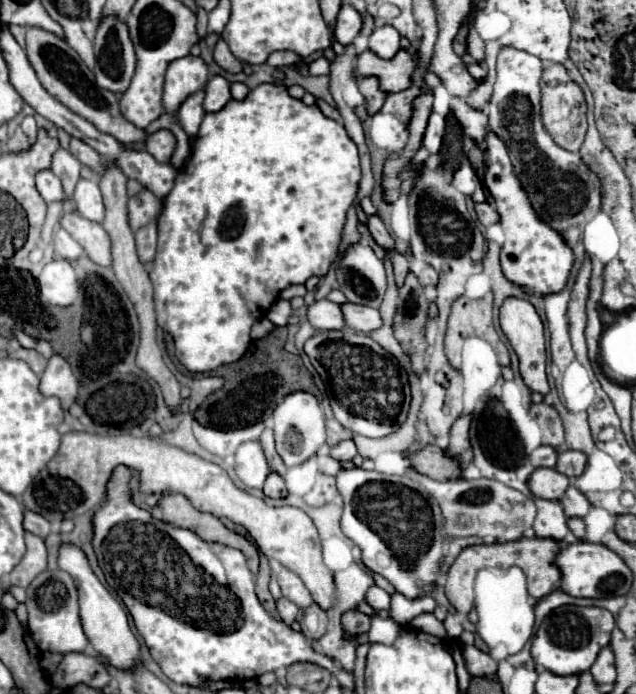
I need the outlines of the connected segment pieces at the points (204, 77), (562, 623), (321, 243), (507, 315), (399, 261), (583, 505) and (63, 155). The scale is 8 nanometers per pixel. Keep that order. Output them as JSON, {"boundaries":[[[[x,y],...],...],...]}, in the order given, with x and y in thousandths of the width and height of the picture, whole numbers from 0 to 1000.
{"boundaries":[[[[294,79],[288,85],[272,88],[259,108],[256,157],[263,163],[278,163],[278,154],[297,137],[303,137],[303,131],[319,128],[325,117],[329,117],[329,102],[325,94],[316,88],[316,82]]],[[[888,872],[866,880],[854,898],[847,901],[838,924],[835,924],[835,947],[841,958],[857,961],[860,967],[892,976],[926,967],[939,941],[958,927],[961,906],[967,903],[967,892],[954,878],[942,875],[904,875]]],[[[414,120],[392,131],[392,137],[382,146],[363,143],[344,163],[325,163],[316,186],[303,203],[303,220],[291,244],[275,258],[275,267],[269,278],[256,290],[256,304],[250,310],[250,347],[247,347],[247,370],[241,376],[241,388],[234,390],[237,408],[241,408],[241,434],[244,434],[244,451],[247,451],[247,468],[269,480],[275,494],[275,512],[291,526],[291,532],[303,537],[335,535],[347,526],[369,523],[392,500],[395,486],[392,477],[398,465],[420,454],[423,442],[436,431],[439,419],[445,419],[454,411],[480,408],[489,396],[508,399],[514,396],[520,376],[527,370],[527,362],[533,356],[539,324],[542,324],[542,307],[555,295],[561,281],[561,267],[568,258],[564,244],[564,223],[561,209],[549,200],[539,180],[530,174],[511,169],[498,151],[476,151],[470,143],[454,140],[451,125]]],[[[797,428],[785,445],[785,468],[788,468],[788,477],[794,480],[794,486],[800,488],[807,506],[813,509],[816,537],[819,537],[825,555],[835,563],[860,569],[863,555],[860,555],[860,543],[857,543],[857,517],[860,517],[857,514],[857,477],[854,477],[854,465],[851,465],[841,442],[825,431]]],[[[621,365],[621,367],[618,367],[618,393],[621,393],[621,411],[624,411],[624,414],[631,414],[631,411],[634,411],[640,390],[643,390],[640,370],[637,370],[637,367]]],[[[901,699],[882,716],[882,728],[885,728],[885,736],[892,745],[920,745],[929,731],[923,716],[910,705],[904,705]]],[[[93,212],[83,220],[83,232],[80,232],[80,246],[96,258],[102,281],[112,284],[115,272],[124,261],[124,244],[127,244],[127,232],[121,226],[115,226],[105,215]]]]}

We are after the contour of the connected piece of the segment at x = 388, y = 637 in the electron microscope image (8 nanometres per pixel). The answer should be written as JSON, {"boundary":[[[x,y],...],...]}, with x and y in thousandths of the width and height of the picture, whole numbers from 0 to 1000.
{"boundary":[[[586,889],[583,892],[583,906],[577,912],[580,927],[602,927],[602,929],[615,929],[631,912],[631,901],[621,898],[618,892],[599,892],[599,889]]]}

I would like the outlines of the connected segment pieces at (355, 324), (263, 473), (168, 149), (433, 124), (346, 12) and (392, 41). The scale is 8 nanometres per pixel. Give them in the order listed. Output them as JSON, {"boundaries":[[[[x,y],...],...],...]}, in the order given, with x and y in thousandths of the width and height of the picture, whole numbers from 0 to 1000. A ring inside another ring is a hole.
{"boundaries":[[[[539,437],[533,442],[539,448],[539,460],[542,460],[546,471],[552,471],[558,477],[580,480],[580,477],[599,471],[599,454],[586,442],[574,442],[574,439],[561,439],[561,437]]],[[[404,635],[376,641],[376,647],[369,653],[369,682],[385,702],[398,702],[398,705],[414,702],[414,696],[426,679],[417,664],[414,647]]],[[[250,186],[244,189],[241,195],[234,195],[231,206],[228,206],[228,215],[250,232],[250,235],[259,235],[269,229],[272,218],[278,212],[278,200],[275,195],[266,189],[266,186]]],[[[678,163],[675,180],[671,180],[668,195],[665,195],[665,212],[675,218],[675,223],[690,220],[697,192],[700,192],[700,171],[693,166],[687,166],[687,163]]],[[[536,4],[536,13],[530,19],[530,36],[524,45],[524,56],[533,59],[536,65],[549,65],[558,50],[568,45],[568,22],[549,7],[549,4]]],[[[605,36],[605,39],[593,39],[583,53],[580,53],[580,71],[596,79],[599,85],[615,85],[631,68],[627,68],[627,48]]]]}

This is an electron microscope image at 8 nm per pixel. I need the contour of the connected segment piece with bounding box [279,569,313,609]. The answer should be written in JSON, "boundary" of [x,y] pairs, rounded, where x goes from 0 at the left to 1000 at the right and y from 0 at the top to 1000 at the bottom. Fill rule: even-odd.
{"boundary":[[[442,820],[442,826],[439,826],[439,843],[442,843],[445,860],[458,863],[467,875],[480,878],[480,875],[486,875],[492,869],[489,854],[476,843],[476,837],[464,826],[458,826],[454,820]]]}

